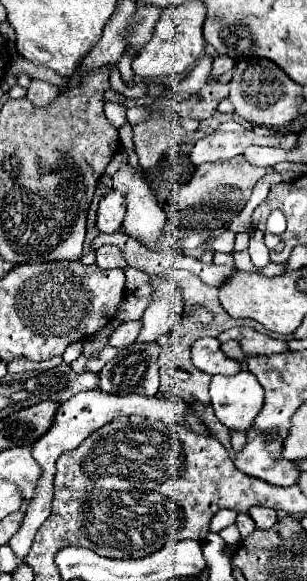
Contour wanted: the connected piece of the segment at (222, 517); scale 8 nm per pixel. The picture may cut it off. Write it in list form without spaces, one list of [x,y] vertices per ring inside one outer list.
[[[223,509],[217,512],[217,516],[211,522],[211,532],[221,532],[225,526],[235,524],[237,512],[231,512],[231,509]]]

